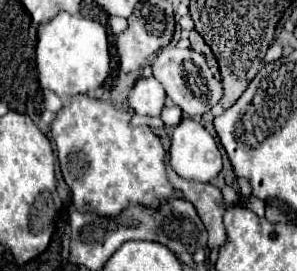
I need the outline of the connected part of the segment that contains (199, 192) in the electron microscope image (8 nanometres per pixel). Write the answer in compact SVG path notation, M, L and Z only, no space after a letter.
M167 165L167 175L169 181L183 191L185 199L189 203L193 203L197 215L201 217L207 233L209 233L209 249L217 249L225 243L225 227L223 227L223 199L221 199L221 191L217 187L213 187L211 183L197 183L197 181L189 181L179 177L169 165Z

